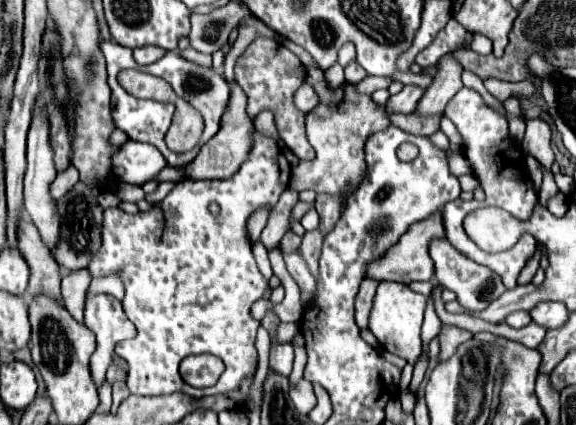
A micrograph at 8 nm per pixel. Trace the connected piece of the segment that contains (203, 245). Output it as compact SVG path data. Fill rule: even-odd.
M252 132L252 150L242 168L226 180L192 180L182 178L176 182L172 192L158 204L154 204L148 212L126 214L120 208L104 210L102 224L102 246L98 254L90 262L92 278L98 276L118 276L124 282L124 298L122 306L128 320L136 326L138 336L134 340L124 340L116 344L116 354L126 358L130 364L128 370L128 388L136 396L164 396L172 392L182 392L192 398L204 398L212 394L228 394L240 386L242 380L252 378L258 366L258 350L256 350L256 320L250 314L250 308L256 300L260 300L266 290L270 290L270 282L262 276L256 266L252 244L246 238L246 220L260 208L270 208L278 202L280 194L288 186L290 164L276 140ZM216 200L220 204L220 212L212 214L208 204ZM190 354L214 354L218 356L226 370L222 378L210 388L192 388L186 384L180 374L180 362Z

